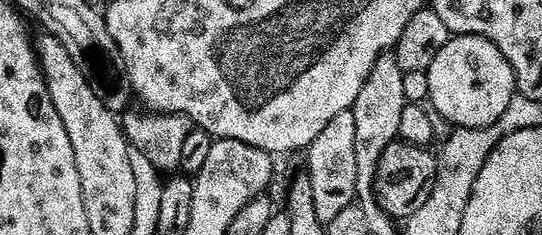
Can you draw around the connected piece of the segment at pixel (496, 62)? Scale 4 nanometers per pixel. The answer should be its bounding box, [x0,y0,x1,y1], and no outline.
[427,36,518,128]

